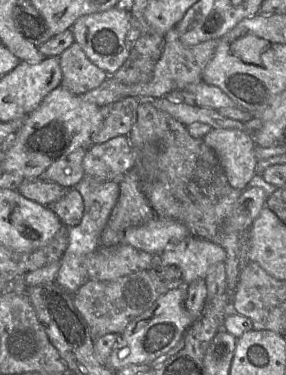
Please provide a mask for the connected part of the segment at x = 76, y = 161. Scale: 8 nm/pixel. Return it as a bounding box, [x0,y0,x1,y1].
[39,148,87,189]

